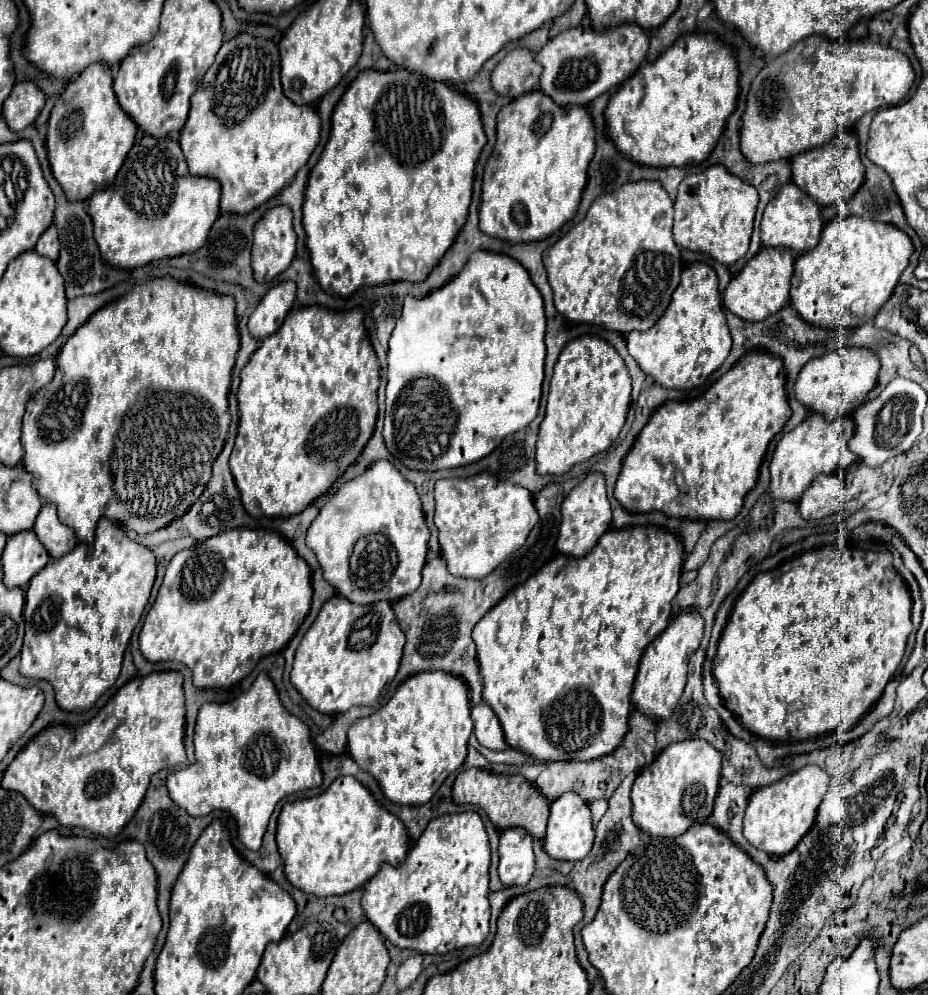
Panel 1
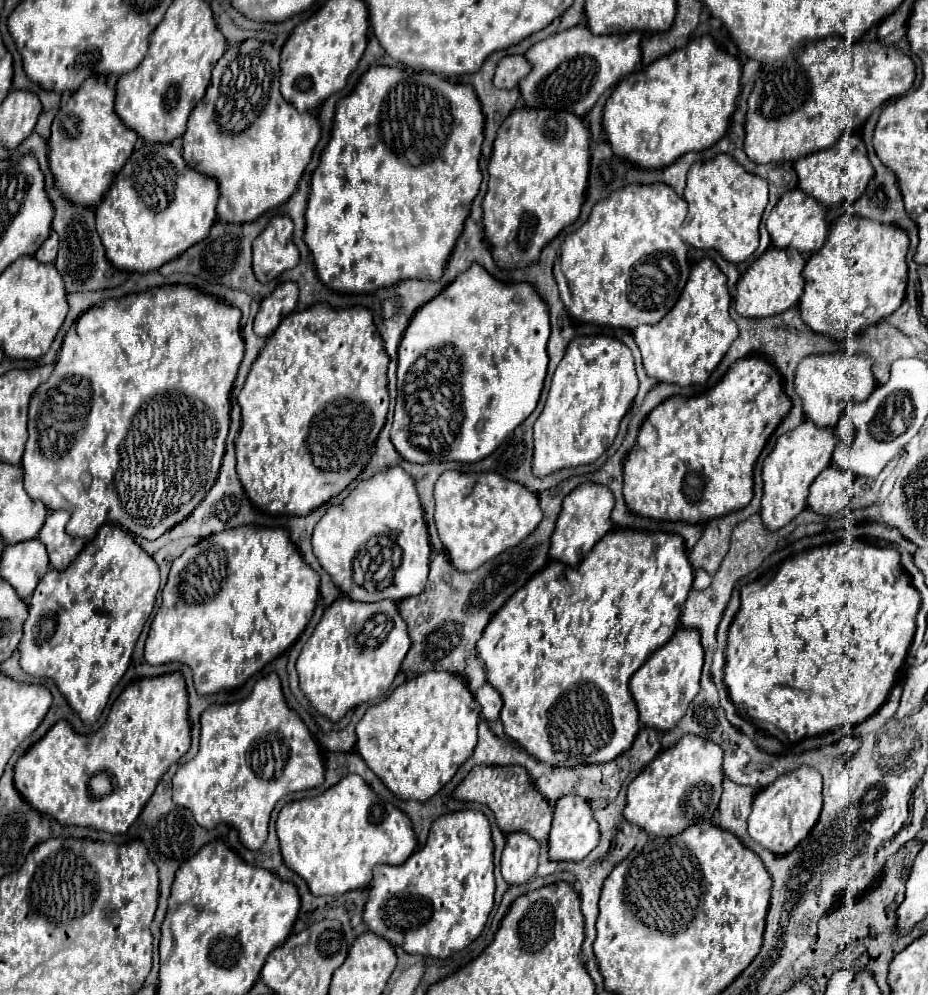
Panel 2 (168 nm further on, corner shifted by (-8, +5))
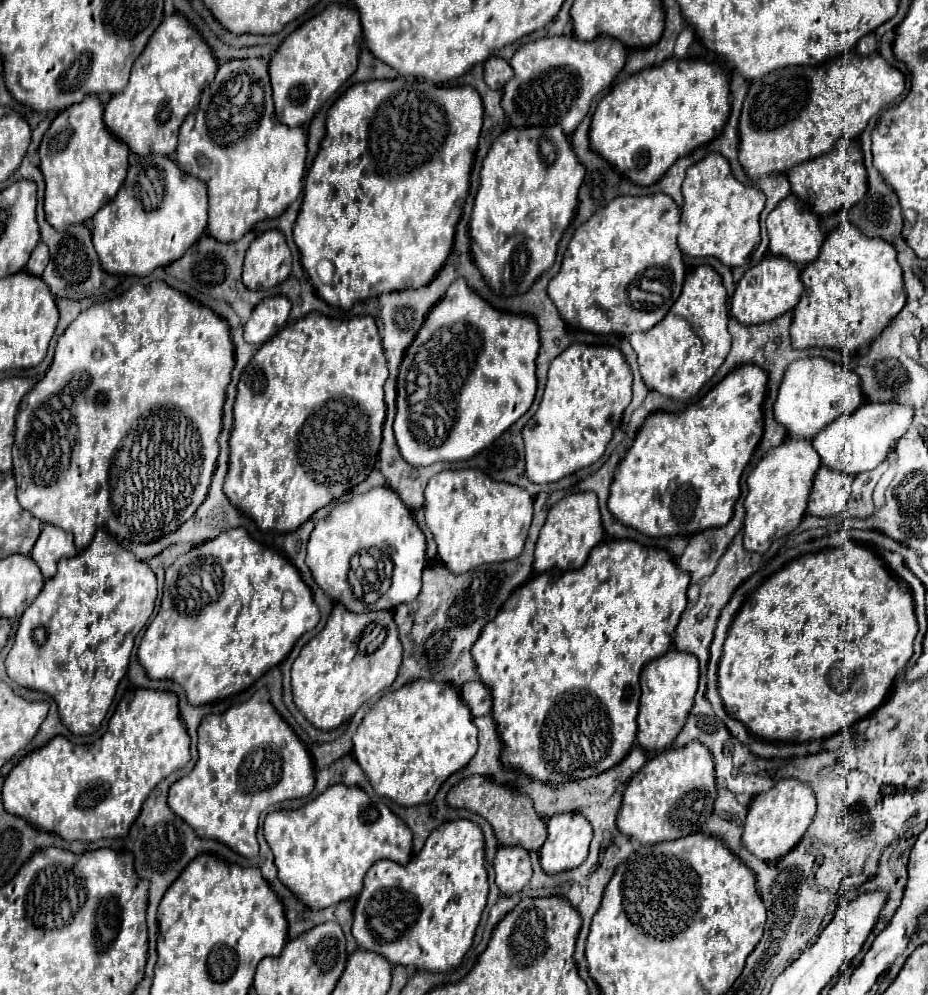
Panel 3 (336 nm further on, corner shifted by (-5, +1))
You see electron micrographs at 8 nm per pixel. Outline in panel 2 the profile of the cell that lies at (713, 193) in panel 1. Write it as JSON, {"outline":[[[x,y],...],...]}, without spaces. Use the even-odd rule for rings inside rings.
{"outline":[[[717,155],[689,169],[685,201],[689,205],[681,227],[685,243],[697,249],[715,249],[729,263],[745,261],[759,245],[759,221],[767,205],[767,181],[747,173],[729,155]]]}

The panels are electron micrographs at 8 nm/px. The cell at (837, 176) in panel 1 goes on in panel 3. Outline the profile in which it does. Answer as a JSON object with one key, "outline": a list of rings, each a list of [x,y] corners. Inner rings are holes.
{"outline":[[[842,139],[840,145],[826,155],[820,155],[816,159],[796,165],[792,171],[788,171],[788,181],[792,185],[794,195],[810,203],[816,215],[826,215],[838,209],[848,209],[854,203],[858,203],[868,191],[868,177],[866,177],[860,145],[850,139]],[[812,193],[814,193],[814,203],[812,203]]]}

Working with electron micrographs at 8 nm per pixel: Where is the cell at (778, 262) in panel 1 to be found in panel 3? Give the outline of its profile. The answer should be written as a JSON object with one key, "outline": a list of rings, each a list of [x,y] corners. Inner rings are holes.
{"outline":[[[766,255],[758,265],[748,269],[744,277],[738,281],[736,291],[730,299],[730,313],[742,323],[742,325],[760,325],[768,323],[796,307],[804,291],[804,285],[800,281],[800,269],[786,261],[784,257]]]}

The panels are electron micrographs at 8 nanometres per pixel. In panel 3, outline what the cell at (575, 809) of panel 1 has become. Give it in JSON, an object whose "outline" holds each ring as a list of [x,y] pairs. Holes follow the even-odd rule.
{"outline":[[[560,813],[548,821],[548,839],[540,849],[540,865],[548,875],[576,869],[588,857],[592,825],[580,813]]]}

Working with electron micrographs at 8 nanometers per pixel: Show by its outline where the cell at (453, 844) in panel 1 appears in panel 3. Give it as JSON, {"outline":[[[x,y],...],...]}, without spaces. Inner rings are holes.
{"outline":[[[466,819],[448,821],[430,833],[422,851],[412,857],[408,865],[382,859],[368,869],[364,889],[354,905],[352,935],[356,937],[358,947],[378,953],[394,965],[416,967],[432,973],[454,971],[472,945],[474,931],[486,907],[486,895],[488,875],[484,869],[484,835],[480,827]]]}

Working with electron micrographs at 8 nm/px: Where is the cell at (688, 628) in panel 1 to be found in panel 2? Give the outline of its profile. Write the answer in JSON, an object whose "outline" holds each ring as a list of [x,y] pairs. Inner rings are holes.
{"outline":[[[681,627],[667,641],[667,645],[659,647],[643,667],[631,677],[631,695],[639,709],[639,719],[643,725],[669,731],[675,723],[685,715],[689,703],[699,693],[699,677],[703,669],[703,647],[697,629]]]}

